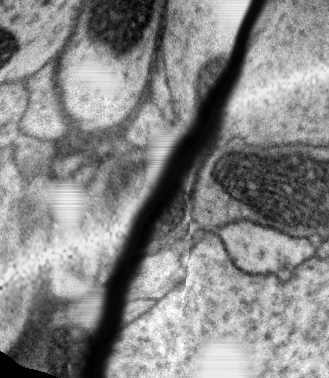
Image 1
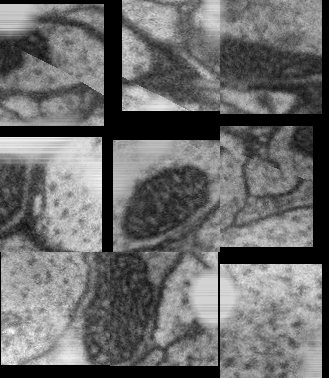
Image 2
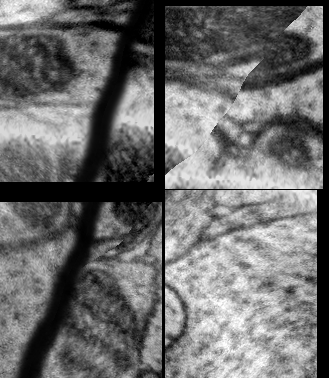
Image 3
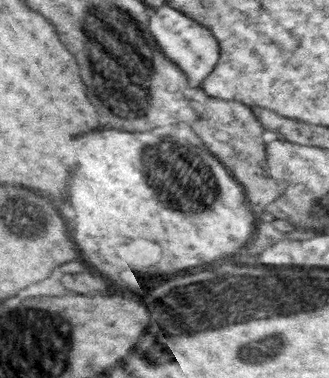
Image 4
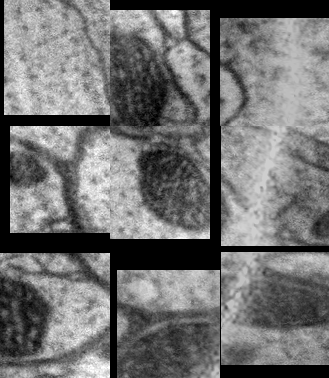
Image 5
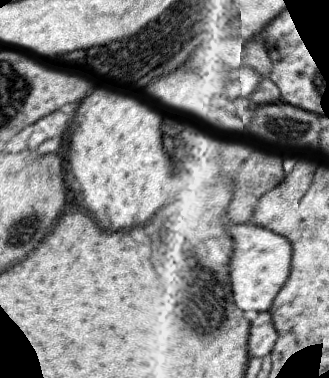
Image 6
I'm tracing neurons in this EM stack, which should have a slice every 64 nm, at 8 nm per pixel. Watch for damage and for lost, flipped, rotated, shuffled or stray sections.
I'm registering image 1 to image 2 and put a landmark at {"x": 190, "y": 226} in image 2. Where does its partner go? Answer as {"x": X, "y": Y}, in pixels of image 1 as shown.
{"x": 167, "y": 242}

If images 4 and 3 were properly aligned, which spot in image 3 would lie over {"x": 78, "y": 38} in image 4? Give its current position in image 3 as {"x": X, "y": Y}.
{"x": 59, "y": 358}

